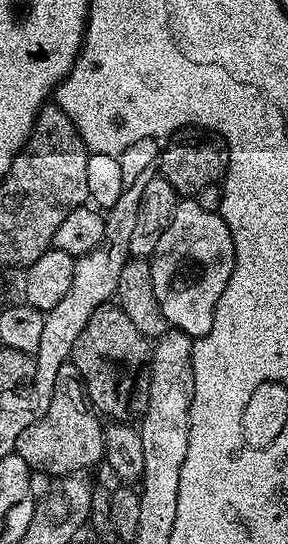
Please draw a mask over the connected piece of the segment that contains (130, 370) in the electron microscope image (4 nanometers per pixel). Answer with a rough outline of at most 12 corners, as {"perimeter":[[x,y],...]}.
{"perimeter":[[106,305],[79,333],[71,362],[90,404],[144,415],[150,340]]}

